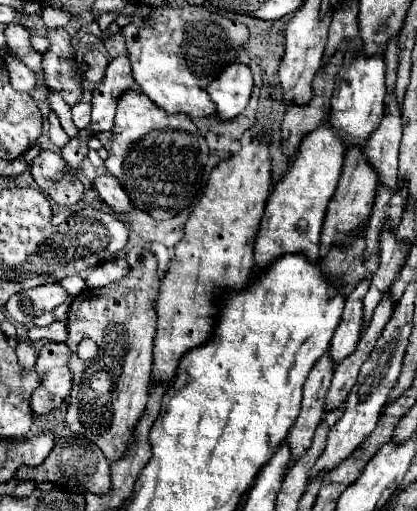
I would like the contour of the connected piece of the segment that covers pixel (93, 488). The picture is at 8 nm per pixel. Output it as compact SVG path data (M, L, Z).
M69 436L69 438L59 438L55 442L55 448L51 454L45 458L45 462L37 468L19 468L17 470L17 480L33 480L33 482L53 482L61 484L65 488L71 488L71 492L85 494L105 494L111 488L111 472L109 464L103 456L103 452L89 442L85 436Z

